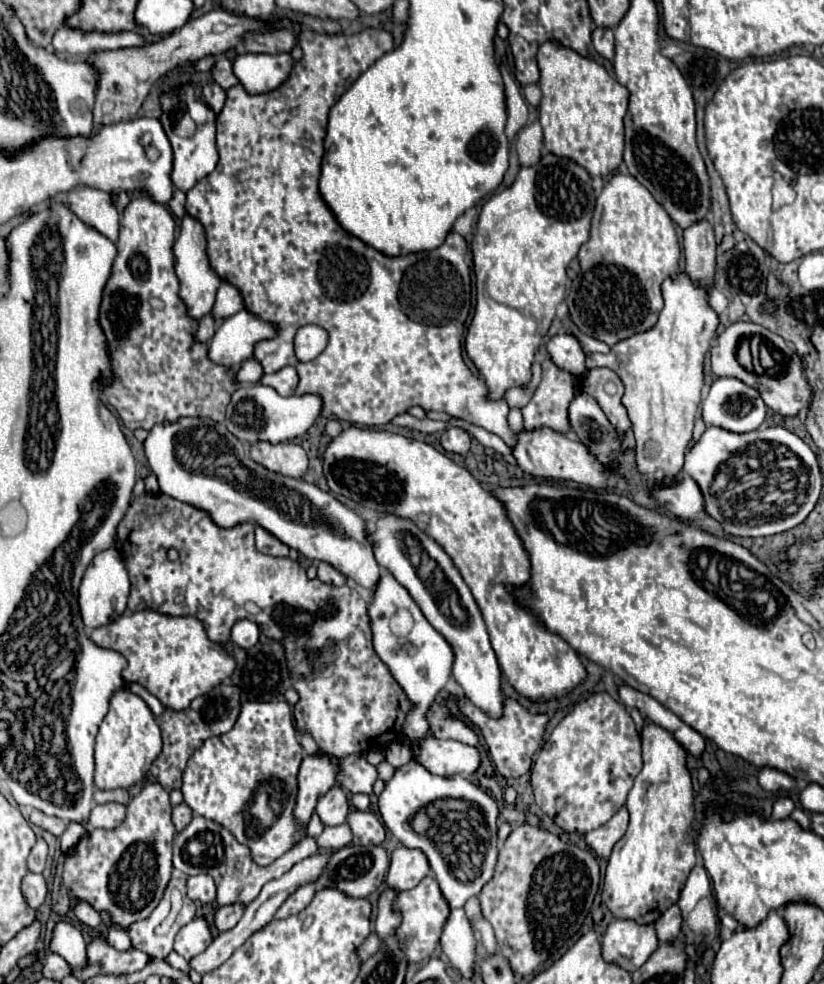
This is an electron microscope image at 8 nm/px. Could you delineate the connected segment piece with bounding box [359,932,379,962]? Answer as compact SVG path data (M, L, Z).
M371 932L371 936L365 940L365 944L359 948L359 958L365 962L369 956L373 956L375 952L377 952L377 948L379 948L379 938Z

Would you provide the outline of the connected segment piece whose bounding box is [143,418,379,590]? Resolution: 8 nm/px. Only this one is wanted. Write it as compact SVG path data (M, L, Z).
M181 418L177 422L155 424L143 448L161 492L189 506L199 506L199 510L207 510L219 528L229 530L231 526L253 522L305 558L329 562L363 588L373 590L377 584L379 564L373 558L371 544L365 540L367 526L363 518L315 484L271 474L267 468L251 462L243 442L225 424L211 418Z

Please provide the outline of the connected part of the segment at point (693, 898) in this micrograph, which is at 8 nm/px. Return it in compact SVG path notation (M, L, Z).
M697 864L691 870L685 888L681 890L681 898L679 898L677 904L679 904L681 910L693 910L695 904L703 896L711 896L711 882L707 878L707 870L703 870L703 864Z

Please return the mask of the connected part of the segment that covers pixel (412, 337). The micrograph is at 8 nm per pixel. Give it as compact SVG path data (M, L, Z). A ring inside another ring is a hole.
M365 28L353 36L325 36L325 34L315 34L311 30L301 30L301 34L297 36L299 46L303 48L303 58L299 62L293 64L291 76L287 78L285 84L281 84L277 90L273 92L265 92L265 94L247 94L247 90L243 90L243 86L235 86L231 90L227 90L227 102L225 108L217 114L217 150L219 150L219 164L215 168L215 172L211 172L209 176L205 176L203 180L199 180L189 192L187 192L187 204L185 210L189 216L193 216L195 220L199 220L205 228L207 234L207 256L209 262L213 266L213 270L219 274L219 278L231 282L235 288L239 288L245 308L257 316L263 322L269 322L275 326L277 336L271 340L261 340L255 346L255 358L261 362L265 374L273 374L275 370L281 370L283 366L295 366L299 372L299 386L297 386L297 394L317 394L323 400L323 410L321 416L323 418L335 418L335 420L345 420L349 424L355 426L383 426L383 424L391 424L393 418L407 414L413 406L421 406L423 410L439 410L439 412L447 412L455 418L467 420L475 426L481 426L493 434L497 434L509 448L511 442L515 442L515 430L509 428L507 416L509 416L509 406L505 400L487 400L487 386L481 378L475 378L471 374L471 370L465 366L463 356L461 356L461 334L463 334L463 324L469 316L471 310L471 280L469 280L469 266L465 264L465 254L467 254L467 244L465 238L459 236L457 232L451 232L447 236L447 240L431 250L431 252L417 252L417 254L407 254L407 256L397 256L397 258L387 258L381 252L373 250L371 246L363 244L359 238L347 234L339 222L335 220L335 216L331 214L331 210L327 208L327 204L323 202L319 188L317 188L317 180L319 180L319 166L321 166L321 158L323 158L323 138L325 138L325 128L327 128L327 114L329 108L339 100L339 96L347 90L347 86L351 84L351 80L357 80L359 74L363 74L371 62L375 62L377 58L381 58L385 52L391 52L395 48L395 40L393 34L381 28ZM307 324L317 324L321 328L327 330L329 334L329 342L327 348L311 362L301 364L295 358L295 350L293 350L293 338L297 334L297 330L301 326Z

